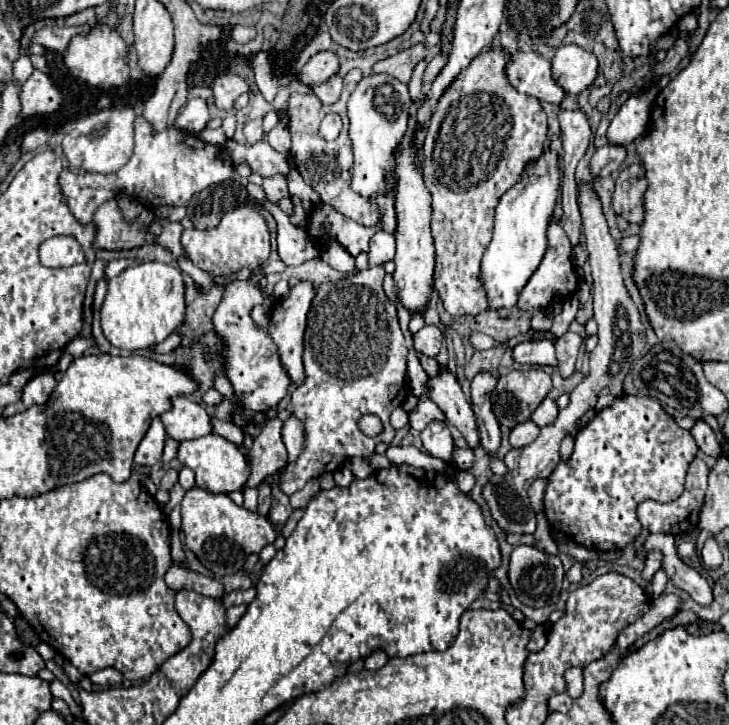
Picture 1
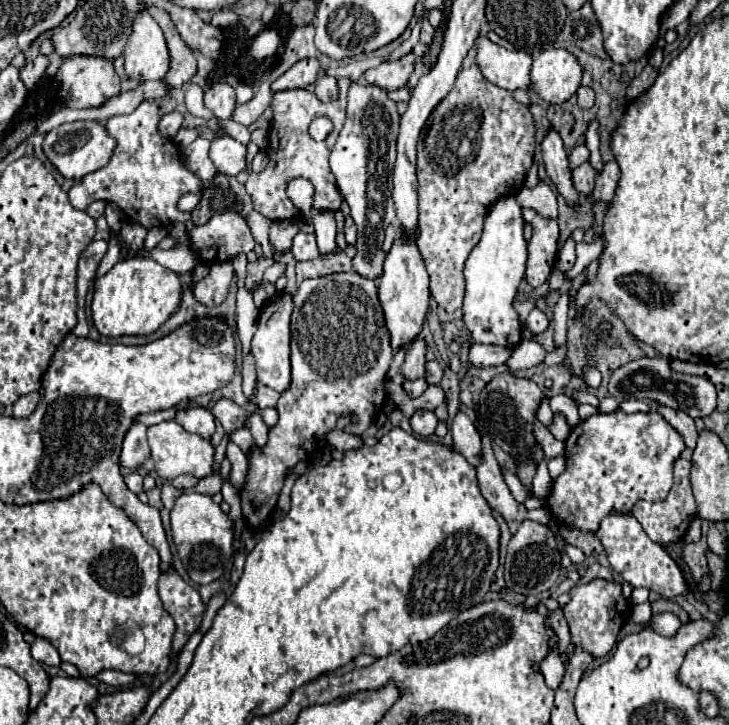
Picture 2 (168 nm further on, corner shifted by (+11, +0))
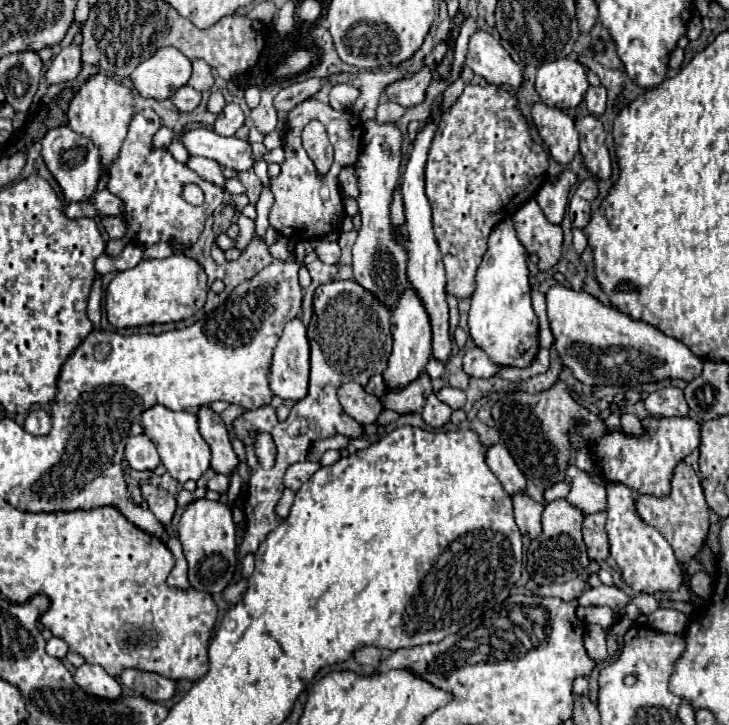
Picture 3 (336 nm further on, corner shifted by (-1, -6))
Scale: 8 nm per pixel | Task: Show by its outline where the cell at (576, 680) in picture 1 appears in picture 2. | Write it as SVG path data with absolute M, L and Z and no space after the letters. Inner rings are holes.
M552 651L552 653L540 663L540 669L542 669L544 679L548 681L548 685L550 685L552 689L556 689L556 685L560 685L562 675L564 675L564 665L562 665L562 661L560 661L558 651Z

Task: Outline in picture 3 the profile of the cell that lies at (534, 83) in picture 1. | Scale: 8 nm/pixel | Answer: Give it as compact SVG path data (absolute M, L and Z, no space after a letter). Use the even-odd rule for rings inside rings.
M476 31L468 45L466 65L480 77L496 85L520 89L524 81L522 65L512 61L508 51L486 31Z

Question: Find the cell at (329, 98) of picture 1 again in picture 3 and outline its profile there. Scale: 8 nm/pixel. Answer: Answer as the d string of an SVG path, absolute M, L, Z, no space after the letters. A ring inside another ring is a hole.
M338 83L338 85L334 85L332 91L330 91L330 105L332 105L334 109L342 109L342 111L352 109L352 105L354 105L356 99L358 99L358 95L360 95L360 91L358 91L356 87L346 85L346 83Z

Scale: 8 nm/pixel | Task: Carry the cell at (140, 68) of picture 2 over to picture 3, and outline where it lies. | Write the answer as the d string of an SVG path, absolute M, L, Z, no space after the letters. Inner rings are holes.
M160 47L144 59L144 63L140 63L130 77L142 97L162 101L168 99L172 91L186 85L190 73L192 65L180 51L174 47Z

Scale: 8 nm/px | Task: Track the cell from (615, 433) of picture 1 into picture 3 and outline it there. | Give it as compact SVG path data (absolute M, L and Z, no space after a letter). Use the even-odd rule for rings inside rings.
M646 417L642 419L644 433L628 435L622 431L608 431L600 439L590 441L588 449L592 451L592 461L600 467L600 473L608 483L622 483L634 489L638 495L664 497L672 491L672 475L674 467L688 457L700 445L700 427L690 417Z

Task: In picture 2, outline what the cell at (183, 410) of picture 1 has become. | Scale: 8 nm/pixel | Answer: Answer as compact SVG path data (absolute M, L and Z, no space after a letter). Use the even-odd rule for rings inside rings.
M204 407L178 411L174 421L180 423L188 433L196 433L196 435L200 435L206 441L210 441L214 431L216 431L216 417Z

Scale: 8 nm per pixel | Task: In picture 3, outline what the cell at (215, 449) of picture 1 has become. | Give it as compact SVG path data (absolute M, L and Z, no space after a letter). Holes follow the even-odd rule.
M156 405L142 413L140 423L144 427L144 433L152 439L152 443L158 449L160 461L168 469L170 477L178 483L186 483L188 479L198 481L208 469L210 469L210 447L198 433L198 419L192 413L174 413L162 405Z

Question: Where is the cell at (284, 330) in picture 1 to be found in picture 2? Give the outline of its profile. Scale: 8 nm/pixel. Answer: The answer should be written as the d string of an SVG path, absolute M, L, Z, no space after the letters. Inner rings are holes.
M282 293L260 311L258 329L252 337L252 355L256 359L258 381L280 393L290 387L290 313L292 297Z

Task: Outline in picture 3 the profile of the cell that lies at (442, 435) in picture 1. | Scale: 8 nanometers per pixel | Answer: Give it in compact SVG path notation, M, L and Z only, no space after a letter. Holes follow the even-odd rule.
M434 393L426 399L426 405L422 409L422 419L428 427L432 427L432 429L444 427L450 421L450 415L452 415L452 409L448 405L444 405L442 401L438 401Z

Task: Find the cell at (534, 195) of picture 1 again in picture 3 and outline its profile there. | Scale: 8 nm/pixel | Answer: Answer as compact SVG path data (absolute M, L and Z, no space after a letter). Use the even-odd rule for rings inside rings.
M512 219L498 223L488 239L488 251L476 273L476 291L468 315L474 343L498 365L528 367L538 353L538 317L530 299L528 253L520 243Z

